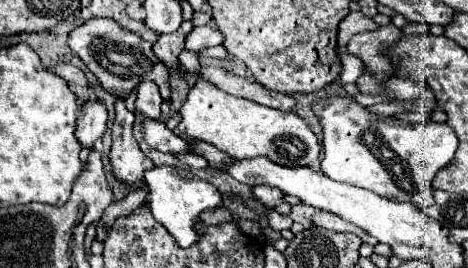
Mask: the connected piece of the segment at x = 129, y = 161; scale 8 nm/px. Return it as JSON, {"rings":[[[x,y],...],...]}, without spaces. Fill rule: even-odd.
{"rings":[[[116,99],[116,119],[112,125],[112,151],[110,161],[114,175],[128,183],[140,183],[144,177],[144,171],[148,167],[154,167],[154,163],[140,151],[138,141],[132,135],[134,127],[134,113],[130,113],[124,105],[124,99]]]}

